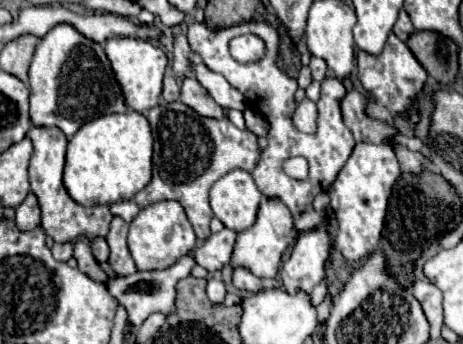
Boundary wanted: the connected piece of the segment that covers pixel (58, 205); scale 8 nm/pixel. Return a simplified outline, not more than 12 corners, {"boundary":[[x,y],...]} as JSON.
{"boundary":[[32,126],[30,186],[54,242],[106,236],[108,206],[84,208],[62,184],[68,138]]}

